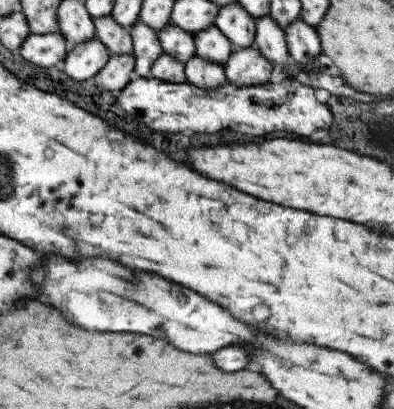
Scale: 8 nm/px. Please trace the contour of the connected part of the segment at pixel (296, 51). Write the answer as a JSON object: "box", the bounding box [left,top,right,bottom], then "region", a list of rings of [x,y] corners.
{"box":[284,16,320,70],"region":[[[298,16],[292,24],[286,26],[284,34],[288,54],[306,70],[306,64],[320,54],[319,36],[315,28],[308,26]]]}

